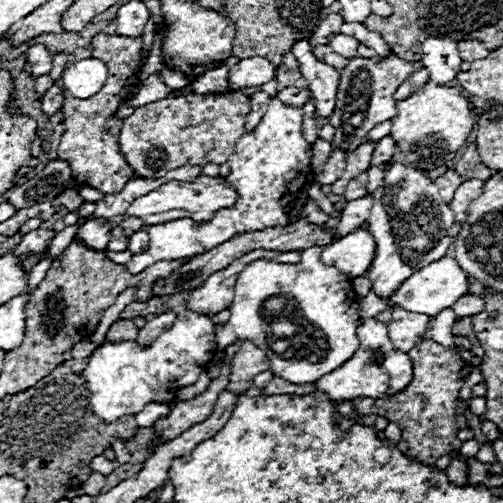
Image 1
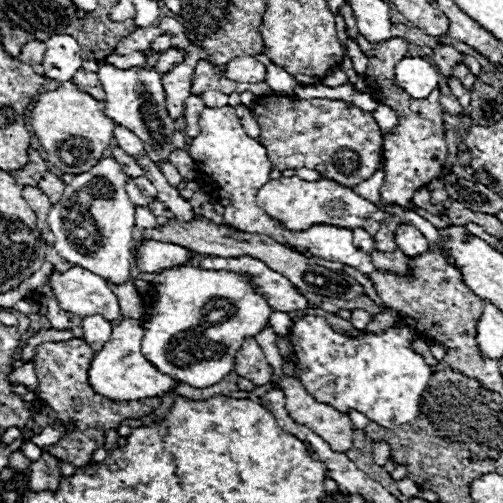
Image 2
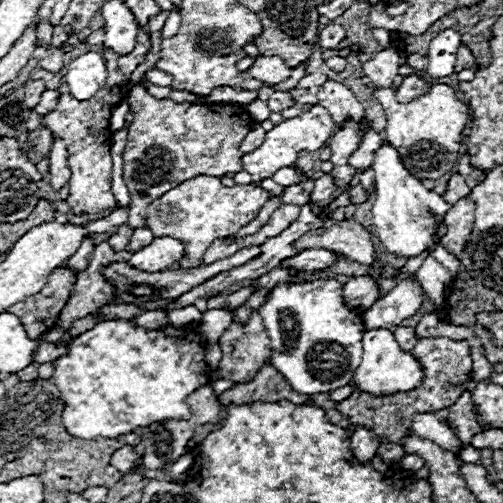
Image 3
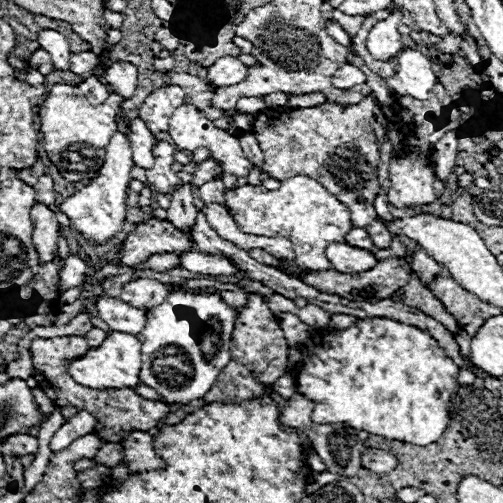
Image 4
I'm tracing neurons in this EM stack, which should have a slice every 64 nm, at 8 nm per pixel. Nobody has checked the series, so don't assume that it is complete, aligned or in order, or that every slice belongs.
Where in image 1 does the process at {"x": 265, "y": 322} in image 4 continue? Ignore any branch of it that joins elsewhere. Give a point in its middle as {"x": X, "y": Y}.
{"x": 249, "y": 361}

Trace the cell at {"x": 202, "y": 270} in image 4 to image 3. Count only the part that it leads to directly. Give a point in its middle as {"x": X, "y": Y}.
{"x": 315, "y": 260}

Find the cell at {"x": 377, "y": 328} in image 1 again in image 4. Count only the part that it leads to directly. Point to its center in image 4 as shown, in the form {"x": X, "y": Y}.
{"x": 116, "y": 365}

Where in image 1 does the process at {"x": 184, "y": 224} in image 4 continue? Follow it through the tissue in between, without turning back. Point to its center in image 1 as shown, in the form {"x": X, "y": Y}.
{"x": 335, "y": 165}

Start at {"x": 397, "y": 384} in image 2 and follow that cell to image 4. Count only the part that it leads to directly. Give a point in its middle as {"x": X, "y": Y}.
{"x": 384, "y": 377}

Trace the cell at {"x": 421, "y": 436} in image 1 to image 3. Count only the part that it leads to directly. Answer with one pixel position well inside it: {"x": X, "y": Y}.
{"x": 447, "y": 363}

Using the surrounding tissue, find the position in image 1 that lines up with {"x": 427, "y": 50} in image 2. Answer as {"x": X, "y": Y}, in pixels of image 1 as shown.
{"x": 75, "y": 50}

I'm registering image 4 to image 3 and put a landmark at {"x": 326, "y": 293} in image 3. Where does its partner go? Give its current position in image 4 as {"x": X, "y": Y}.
{"x": 176, "y": 293}

